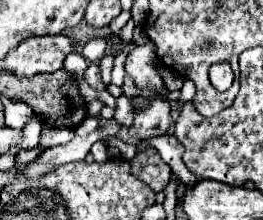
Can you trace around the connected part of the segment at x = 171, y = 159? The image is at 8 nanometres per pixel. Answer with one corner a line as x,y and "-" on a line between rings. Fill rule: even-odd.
152,138
150,144
160,152
162,160
172,168
172,172
186,184
194,184
196,176
186,170
186,164
182,162
182,144
178,138

